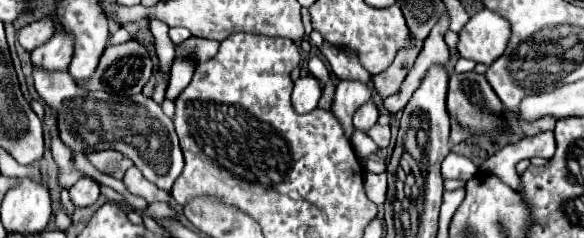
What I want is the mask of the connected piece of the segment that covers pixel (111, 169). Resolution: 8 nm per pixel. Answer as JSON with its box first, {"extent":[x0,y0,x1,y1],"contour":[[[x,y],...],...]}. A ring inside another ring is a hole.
{"extent":[88,150,132,180],"contour":[[[102,150],[102,152],[92,152],[88,156],[90,164],[102,172],[102,174],[108,174],[112,178],[118,178],[122,180],[124,172],[132,166],[132,160],[128,160],[124,154],[116,152],[116,150]]]}

